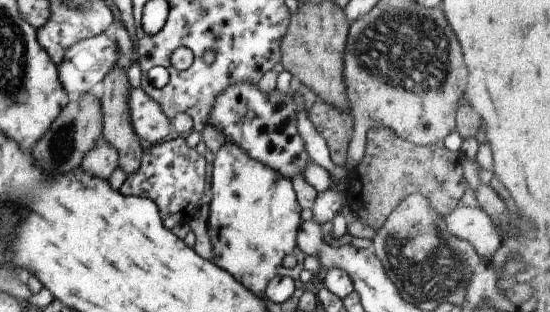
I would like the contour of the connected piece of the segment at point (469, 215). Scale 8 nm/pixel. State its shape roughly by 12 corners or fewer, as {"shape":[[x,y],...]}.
{"shape":[[458,201],[447,233],[489,260],[503,247],[489,216]]}

